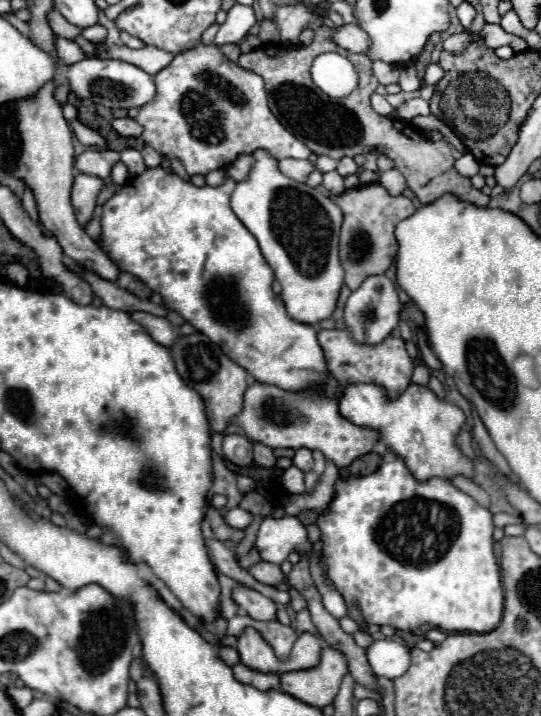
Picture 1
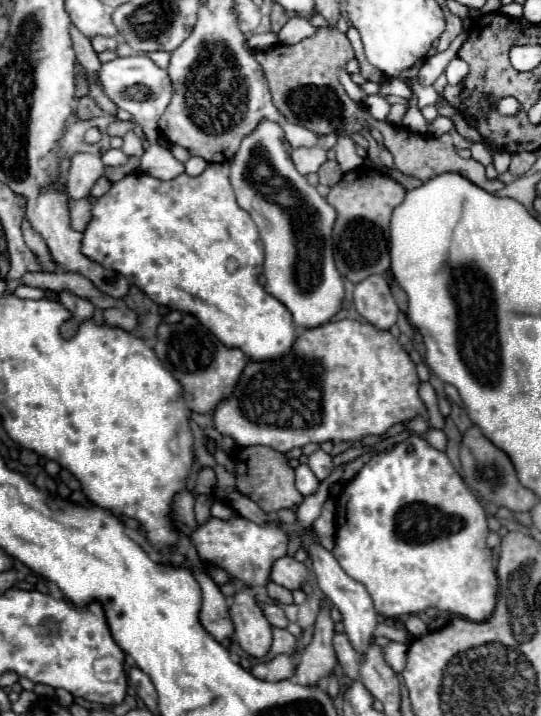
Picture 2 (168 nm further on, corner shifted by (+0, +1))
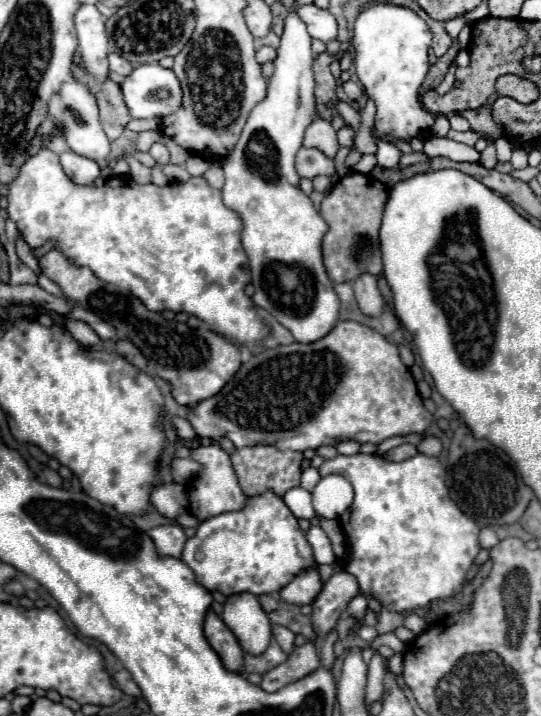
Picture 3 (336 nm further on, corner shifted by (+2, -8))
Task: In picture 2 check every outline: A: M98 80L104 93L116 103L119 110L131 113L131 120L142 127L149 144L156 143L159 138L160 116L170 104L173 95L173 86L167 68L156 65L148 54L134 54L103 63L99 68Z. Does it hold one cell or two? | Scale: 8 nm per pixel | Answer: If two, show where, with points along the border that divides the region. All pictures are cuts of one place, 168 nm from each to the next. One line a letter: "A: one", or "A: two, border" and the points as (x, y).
A: one

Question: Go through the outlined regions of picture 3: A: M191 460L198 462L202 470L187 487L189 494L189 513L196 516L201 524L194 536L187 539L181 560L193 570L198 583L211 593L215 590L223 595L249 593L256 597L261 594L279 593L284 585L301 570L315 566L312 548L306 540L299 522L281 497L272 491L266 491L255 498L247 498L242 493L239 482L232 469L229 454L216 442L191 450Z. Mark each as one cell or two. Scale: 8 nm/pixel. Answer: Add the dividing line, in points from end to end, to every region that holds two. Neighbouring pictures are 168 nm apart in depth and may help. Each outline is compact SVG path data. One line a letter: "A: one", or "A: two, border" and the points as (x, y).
A: two, border (247, 498), (241, 509), (226, 511), (201, 521)

